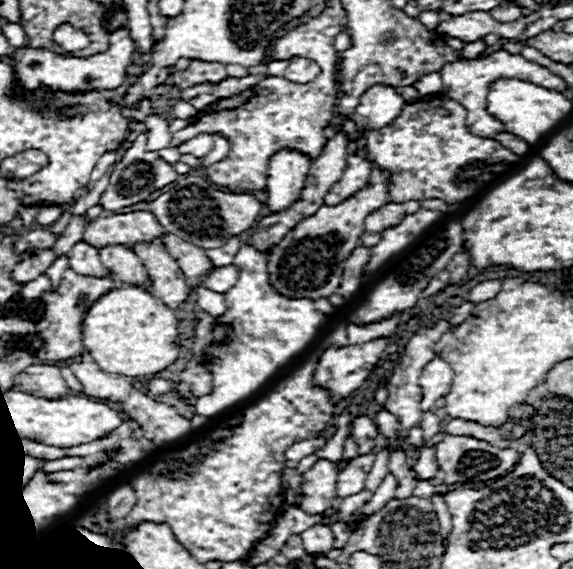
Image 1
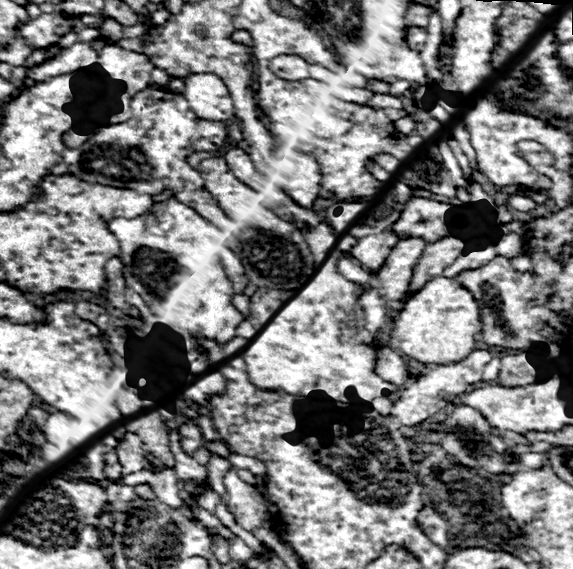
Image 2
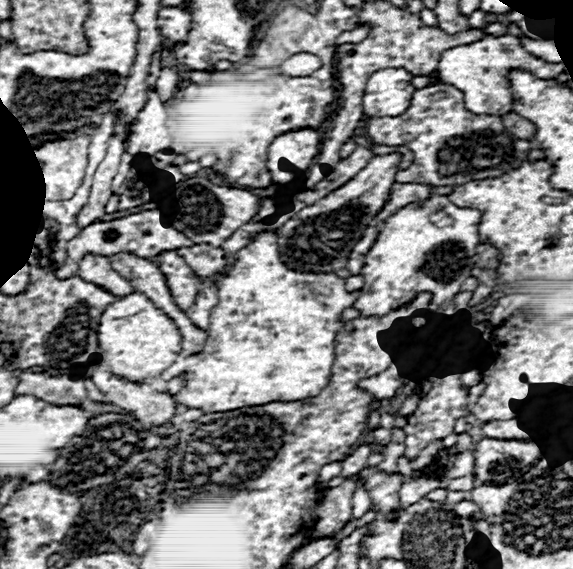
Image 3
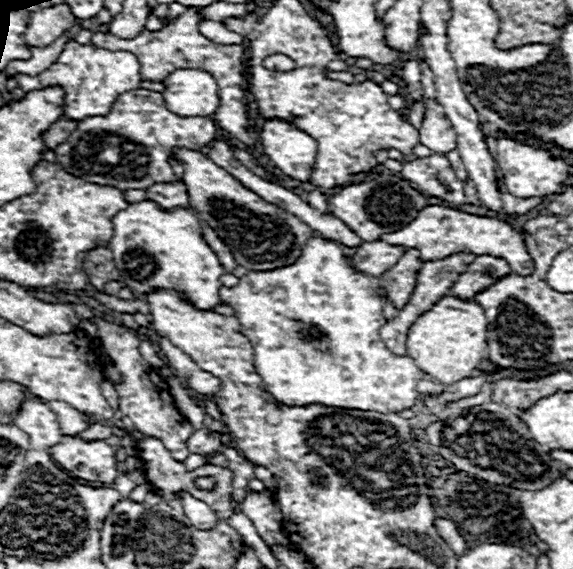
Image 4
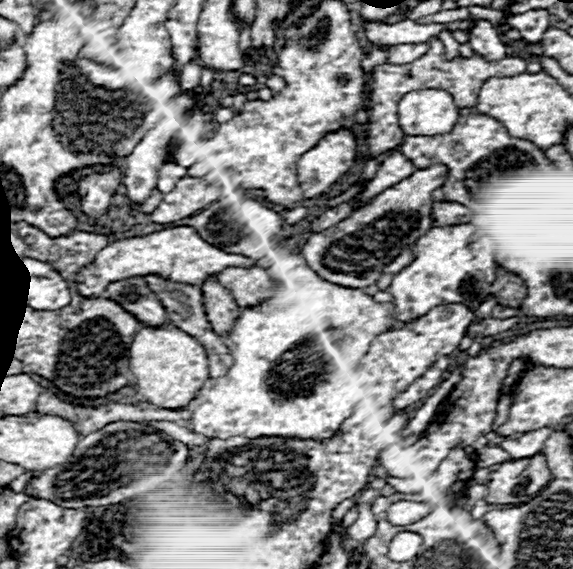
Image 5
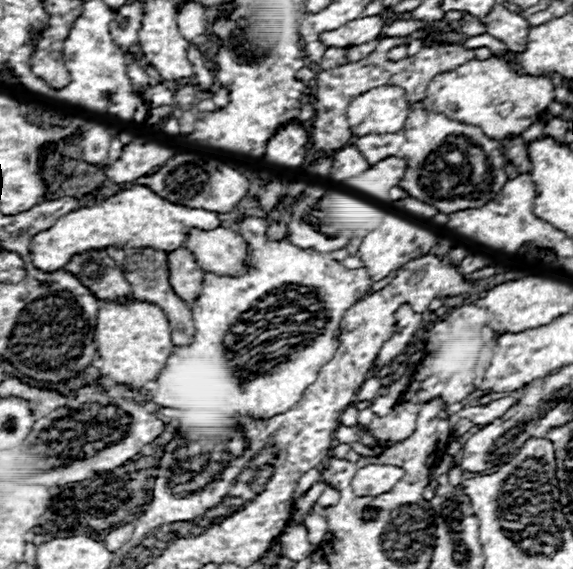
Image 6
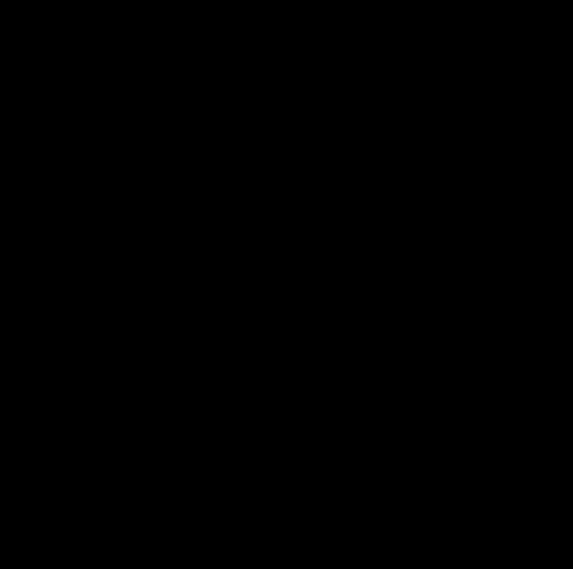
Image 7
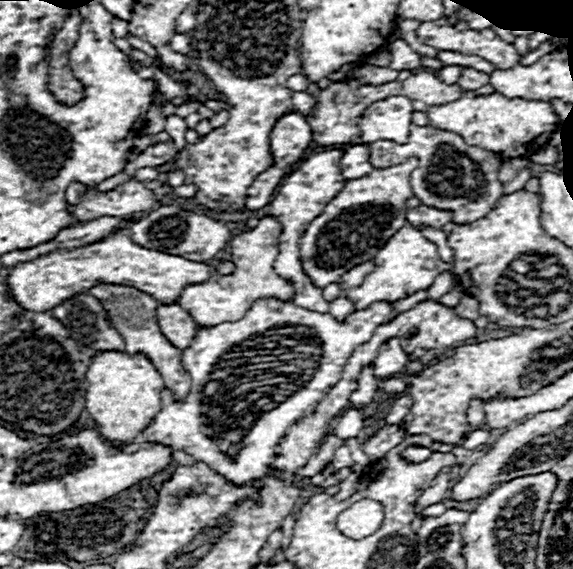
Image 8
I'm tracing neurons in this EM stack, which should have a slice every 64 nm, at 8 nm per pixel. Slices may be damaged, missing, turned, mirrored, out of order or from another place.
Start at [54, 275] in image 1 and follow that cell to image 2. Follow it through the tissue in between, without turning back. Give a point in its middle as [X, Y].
[510, 247]

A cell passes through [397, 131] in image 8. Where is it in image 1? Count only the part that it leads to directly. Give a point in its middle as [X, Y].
[381, 106]

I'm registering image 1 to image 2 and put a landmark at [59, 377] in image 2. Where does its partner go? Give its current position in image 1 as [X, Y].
[518, 360]

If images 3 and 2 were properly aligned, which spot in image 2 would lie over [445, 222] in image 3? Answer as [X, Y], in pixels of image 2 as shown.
[154, 231]

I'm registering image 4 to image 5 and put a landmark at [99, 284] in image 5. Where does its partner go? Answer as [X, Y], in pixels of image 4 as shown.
[518, 268]

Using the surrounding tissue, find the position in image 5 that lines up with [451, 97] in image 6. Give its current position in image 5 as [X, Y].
[500, 108]

